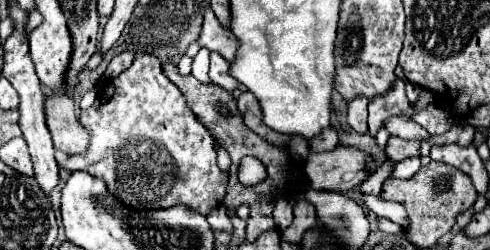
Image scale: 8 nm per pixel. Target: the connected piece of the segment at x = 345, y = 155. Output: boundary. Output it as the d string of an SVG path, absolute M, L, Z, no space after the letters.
M338 145L332 151L310 153L304 165L312 189L350 191L366 181L378 167L372 153L356 147Z

